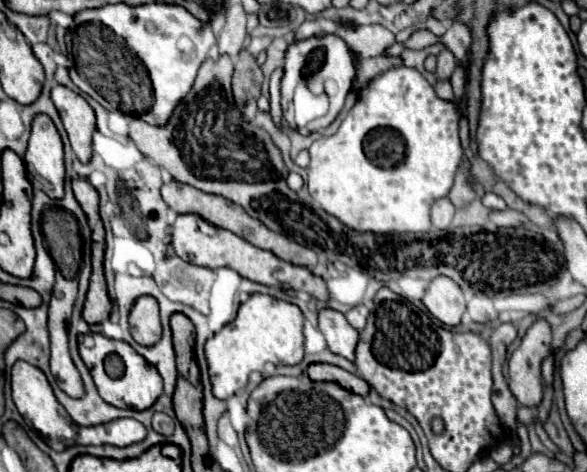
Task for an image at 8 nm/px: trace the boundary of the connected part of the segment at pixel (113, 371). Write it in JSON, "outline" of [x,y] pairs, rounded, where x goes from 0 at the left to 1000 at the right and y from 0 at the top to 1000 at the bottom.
{"outline":[[[147,706],[147,710],[136,710],[133,731],[136,731],[136,752],[143,769],[160,799],[167,833],[181,854],[191,854],[194,862],[204,862],[204,867],[245,871],[245,867],[256,867],[266,854],[266,845],[276,837],[276,799],[218,727],[184,718],[170,706]]]}

